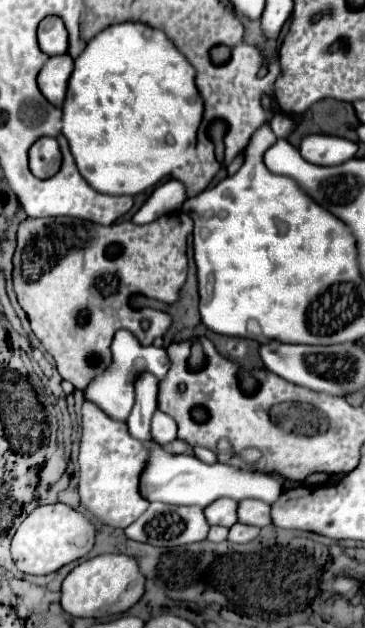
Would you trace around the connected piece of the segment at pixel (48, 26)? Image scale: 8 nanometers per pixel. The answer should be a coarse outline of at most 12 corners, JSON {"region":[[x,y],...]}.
{"region":[[59,17],[39,23],[39,47],[67,53],[67,29]]}

